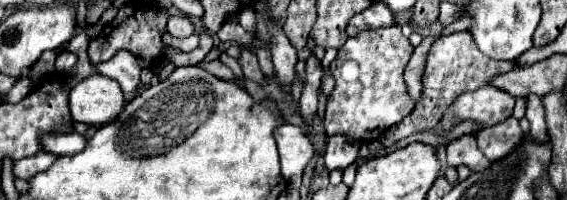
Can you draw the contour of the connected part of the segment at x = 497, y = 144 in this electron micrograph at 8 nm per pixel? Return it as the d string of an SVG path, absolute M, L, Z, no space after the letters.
M507 118L507 122L501 122L499 126L493 128L485 128L481 132L477 132L477 144L479 150L491 160L503 160L507 154L511 154L521 142L523 142L525 134L519 126L517 118Z

